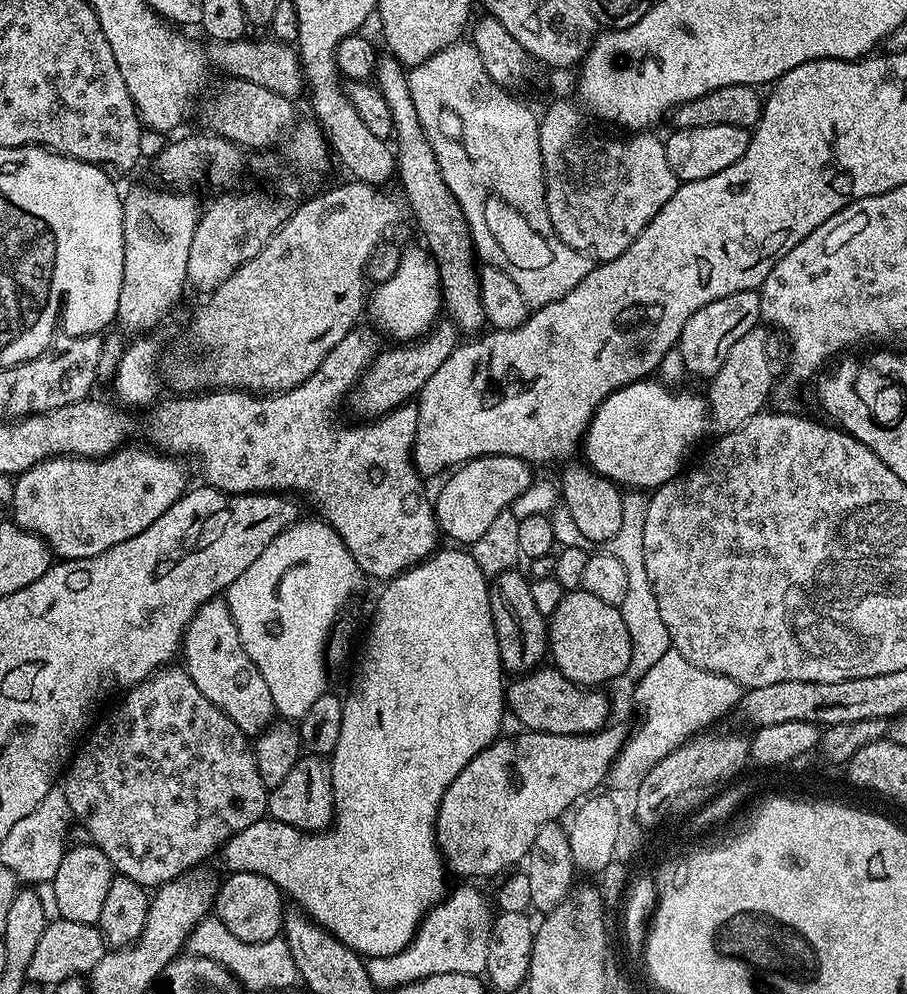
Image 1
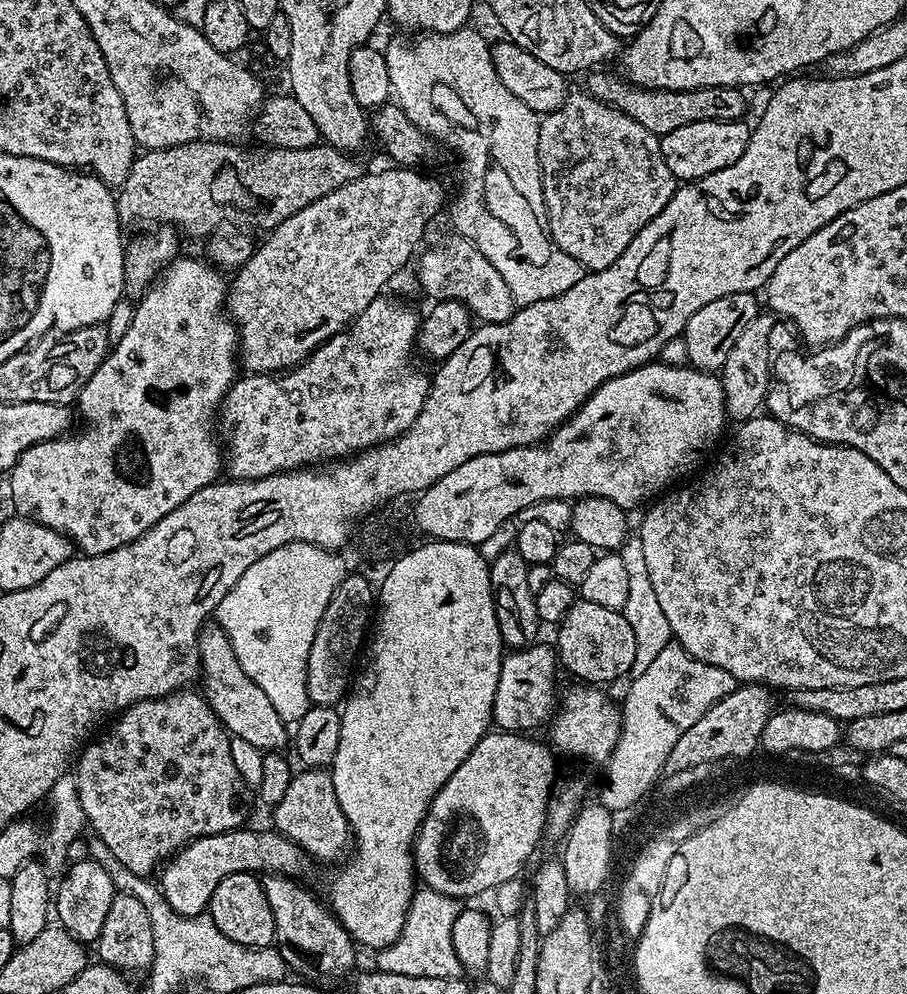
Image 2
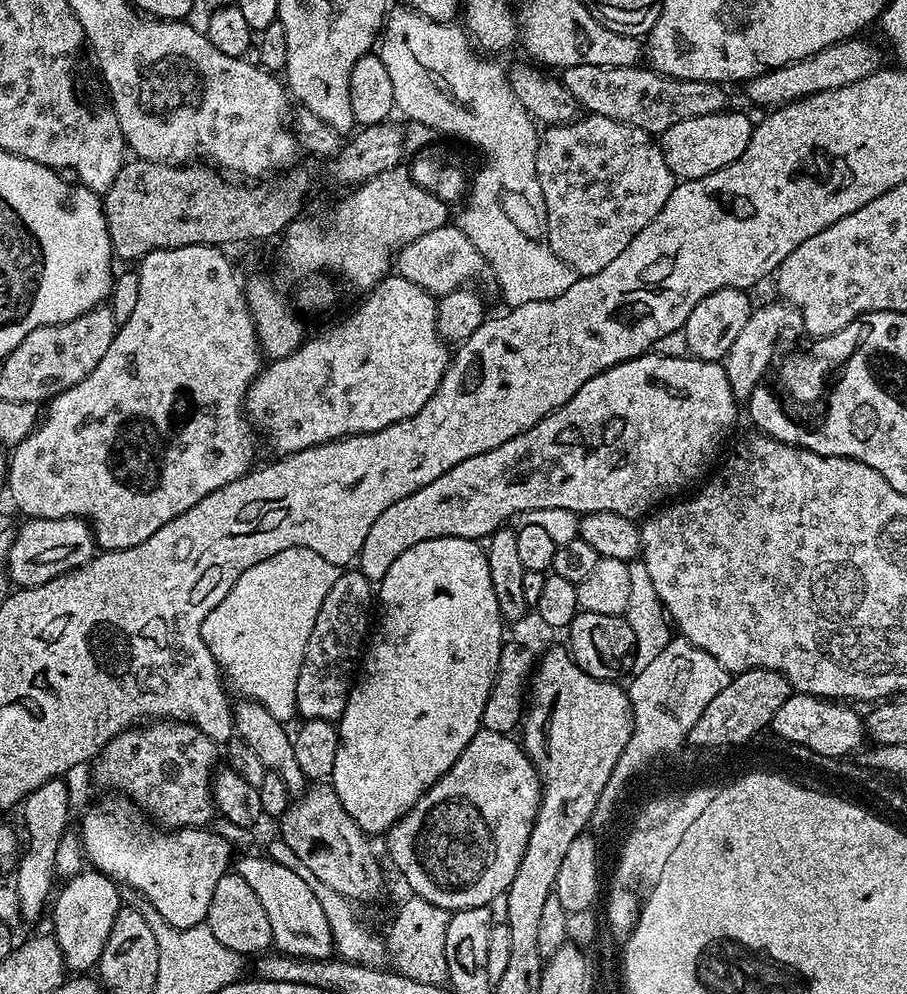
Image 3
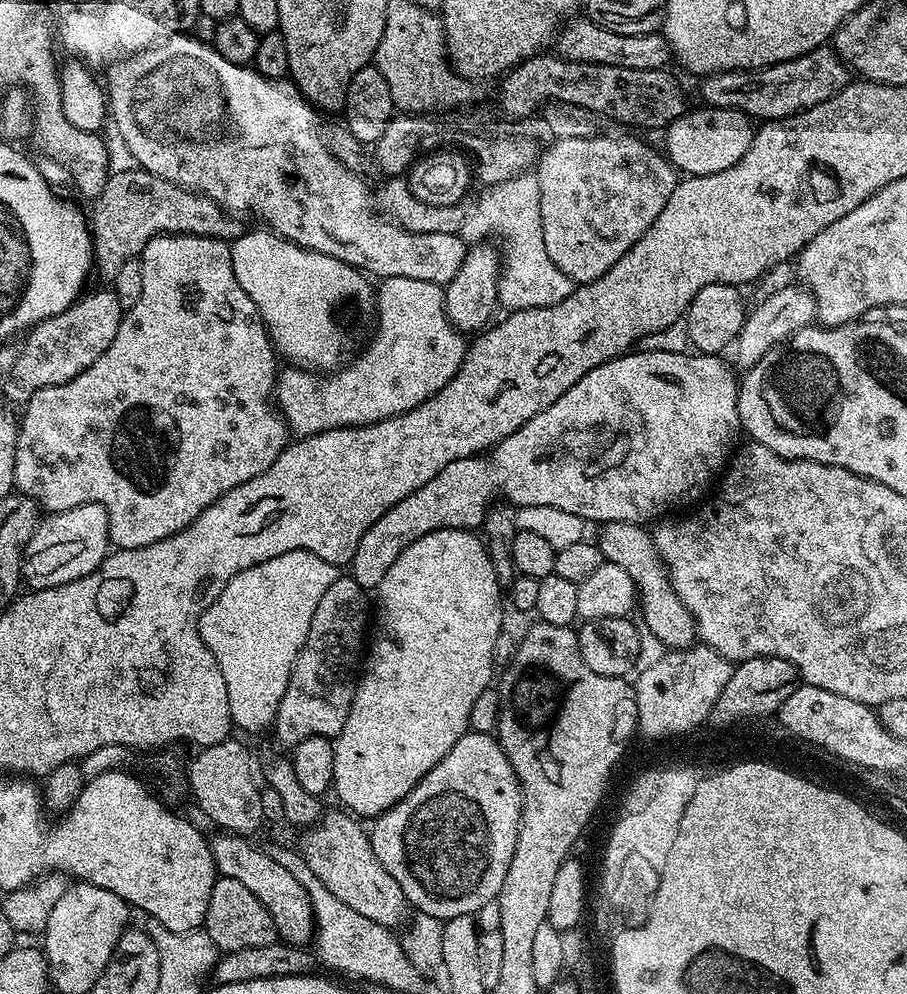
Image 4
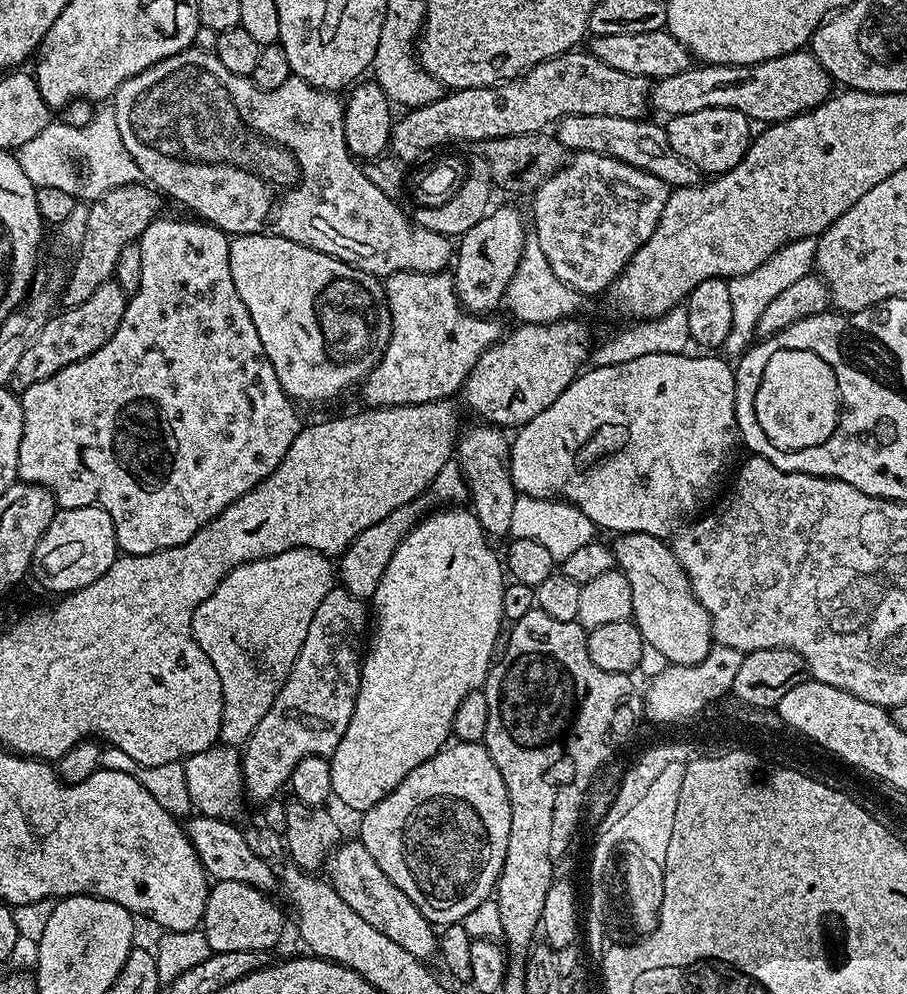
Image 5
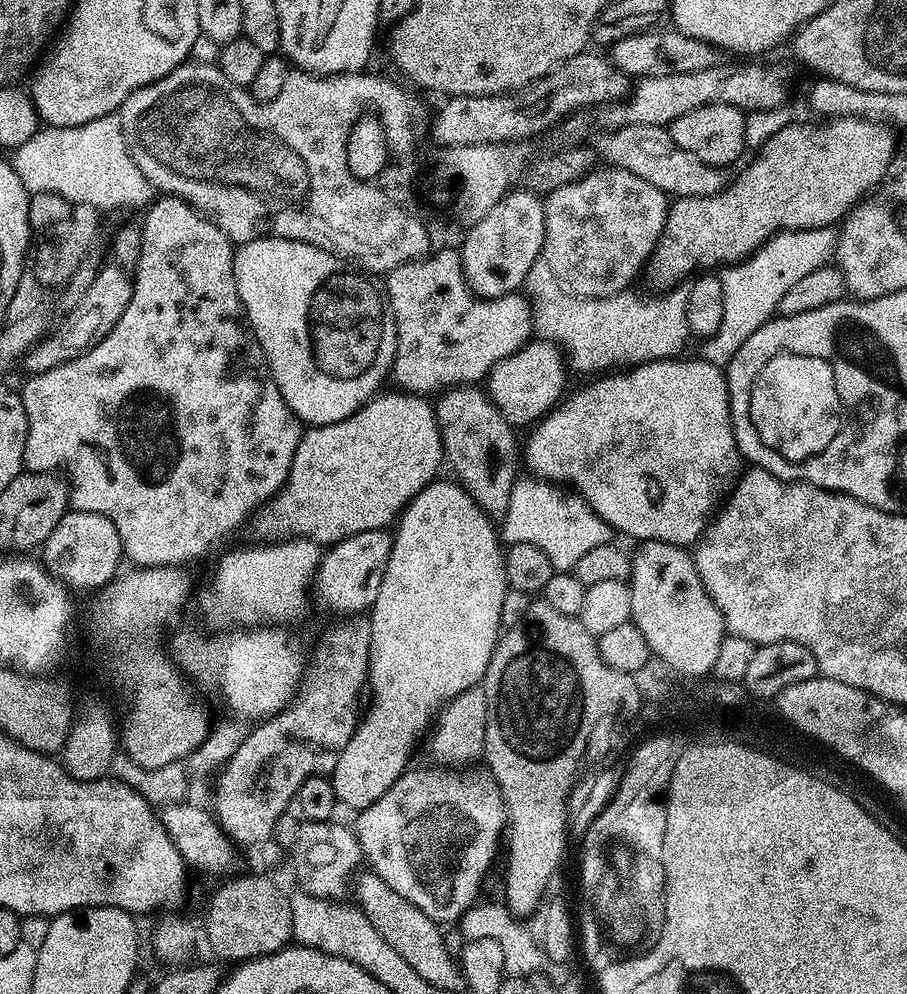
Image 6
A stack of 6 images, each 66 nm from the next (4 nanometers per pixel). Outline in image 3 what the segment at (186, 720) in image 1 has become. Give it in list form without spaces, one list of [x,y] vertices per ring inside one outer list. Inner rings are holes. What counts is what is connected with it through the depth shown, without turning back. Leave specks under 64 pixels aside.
[[[163,719],[147,726],[127,728],[91,761],[92,782],[129,796],[131,803],[148,820],[160,823],[157,825],[161,829],[203,828],[213,823],[212,784],[218,768],[216,748],[217,741],[192,724],[179,720]]]

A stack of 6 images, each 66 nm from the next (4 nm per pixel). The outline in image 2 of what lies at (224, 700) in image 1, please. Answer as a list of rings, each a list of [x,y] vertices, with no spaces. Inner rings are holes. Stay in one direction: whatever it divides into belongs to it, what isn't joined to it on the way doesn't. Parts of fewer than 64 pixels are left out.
[[[205,626],[200,630],[200,640],[196,645],[200,651],[202,684],[204,680],[202,695],[214,710],[214,714],[218,717],[227,732],[235,737],[239,743],[241,740],[242,743],[249,744],[252,748],[260,748],[259,751],[261,753],[284,750],[287,744],[289,747],[289,729],[286,727],[284,720],[278,718],[278,710],[274,710],[274,705],[271,704],[270,698],[266,698],[266,693],[259,689],[254,681],[248,677],[246,670],[242,670],[242,666],[238,666],[238,654],[234,654],[234,650],[230,646],[230,638],[228,635],[226,635],[219,626]]]

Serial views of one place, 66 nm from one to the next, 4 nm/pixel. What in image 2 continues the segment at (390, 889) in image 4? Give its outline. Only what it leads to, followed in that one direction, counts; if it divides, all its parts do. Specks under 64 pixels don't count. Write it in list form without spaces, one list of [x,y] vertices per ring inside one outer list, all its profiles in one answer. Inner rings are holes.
[[[304,768],[297,771],[286,789],[286,795],[282,797],[282,802],[275,804],[271,812],[271,827],[297,844],[313,861],[343,861],[343,856],[347,852],[349,855],[353,847],[352,827],[348,824],[346,814],[342,814],[338,794],[334,794],[331,771],[323,768]]]

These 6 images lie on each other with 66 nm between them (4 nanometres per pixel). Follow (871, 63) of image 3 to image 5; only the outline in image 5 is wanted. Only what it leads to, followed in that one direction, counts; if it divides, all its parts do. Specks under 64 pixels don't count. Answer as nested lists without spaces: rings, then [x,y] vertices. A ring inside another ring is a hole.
[[[801,50],[782,54],[778,58],[770,58],[766,62],[757,64],[705,64],[688,68],[685,72],[679,72],[668,76],[664,80],[657,80],[652,84],[650,104],[653,109],[665,112],[665,117],[671,118],[678,114],[694,114],[694,110],[706,110],[707,108],[729,108],[738,110],[748,116],[749,121],[764,120],[763,122],[775,122],[789,120],[798,114],[817,108],[833,95],[834,81],[828,75],[827,70],[814,58],[810,50]]]

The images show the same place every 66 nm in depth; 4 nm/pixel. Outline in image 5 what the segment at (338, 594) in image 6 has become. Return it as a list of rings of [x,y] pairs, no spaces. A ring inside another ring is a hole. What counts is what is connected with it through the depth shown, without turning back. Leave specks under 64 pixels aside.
[[[455,459],[448,460],[446,466],[442,466],[442,470],[433,478],[425,495],[416,497],[406,506],[398,506],[398,510],[386,514],[386,518],[382,518],[382,522],[362,530],[362,534],[358,534],[358,538],[353,544],[342,553],[338,560],[338,576],[339,579],[340,576],[344,579],[341,580],[343,587],[353,592],[355,596],[371,598],[376,593],[378,582],[382,578],[390,558],[394,558],[394,550],[398,550],[398,546],[405,540],[409,532],[425,519],[426,513],[429,511],[427,508],[431,506],[432,500],[436,504],[460,504],[463,500],[465,503],[469,496],[470,491],[468,482],[464,479],[464,471]]]

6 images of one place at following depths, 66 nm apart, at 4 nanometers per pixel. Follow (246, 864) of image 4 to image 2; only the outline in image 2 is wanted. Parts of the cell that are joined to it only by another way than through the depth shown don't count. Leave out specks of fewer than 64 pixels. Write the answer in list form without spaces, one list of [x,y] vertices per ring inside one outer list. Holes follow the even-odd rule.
[[[267,873],[261,884],[274,913],[275,945],[293,973],[310,974],[315,968],[324,978],[340,978],[353,971],[355,941],[321,899],[319,901],[297,879],[280,873]]]

